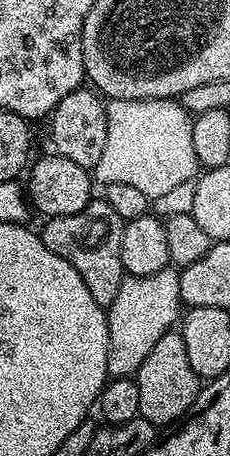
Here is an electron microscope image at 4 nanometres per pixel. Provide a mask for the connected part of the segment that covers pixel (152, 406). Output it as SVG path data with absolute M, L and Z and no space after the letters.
M171 331L160 335L156 347L148 351L148 359L139 367L136 380L140 391L140 411L138 416L148 419L155 427L173 426L186 416L192 403L198 398L200 378L188 363L188 350L184 347L181 332Z

